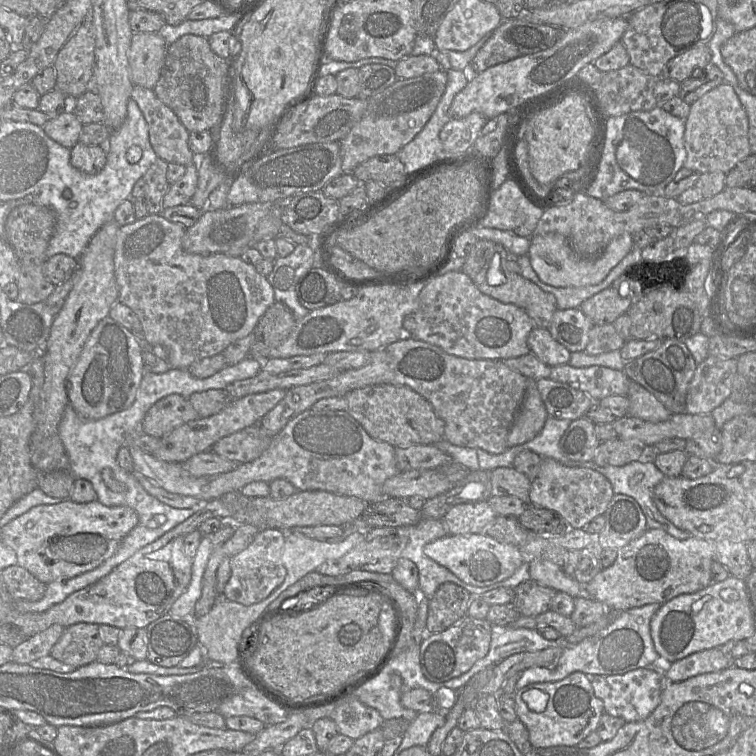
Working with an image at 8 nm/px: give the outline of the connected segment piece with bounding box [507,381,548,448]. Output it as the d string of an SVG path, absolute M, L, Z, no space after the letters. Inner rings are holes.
M528 381L522 406L507 436L507 448L525 444L543 429L548 417L535 381Z

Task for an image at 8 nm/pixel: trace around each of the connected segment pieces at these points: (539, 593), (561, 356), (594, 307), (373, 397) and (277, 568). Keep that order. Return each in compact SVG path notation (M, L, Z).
M530 579L514 589L513 602L521 615L534 617L550 610L555 593L552 588Z
M534 327L527 339L530 352L549 367L567 364L571 352L556 341L546 328Z
M608 287L585 300L579 308L592 325L605 325L613 324L619 316L627 313L633 302Z
M381 384L355 389L345 395L347 412L373 439L394 448L430 445L444 438L445 422L430 403L404 385Z
M280 529L260 530L247 548L230 558L231 576L225 585L222 597L245 606L266 599L281 585L286 576L286 569L281 559L284 541L285 533Z

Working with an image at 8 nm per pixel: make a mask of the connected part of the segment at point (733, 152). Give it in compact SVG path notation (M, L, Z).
M723 82L690 105L690 113L685 120L684 146L686 160L684 166L701 174L715 171L721 171L727 174L738 162L752 153L748 132L749 119L746 110L734 88L727 82Z

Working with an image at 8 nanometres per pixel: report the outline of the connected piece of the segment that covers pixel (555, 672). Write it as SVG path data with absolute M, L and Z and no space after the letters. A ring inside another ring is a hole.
M647 604L621 612L615 612L608 626L593 636L574 645L565 645L564 651L555 668L530 667L521 673L516 684L519 690L529 684L559 681L573 672L587 676L618 675L631 670L649 667L660 658L651 637L650 623L662 604Z

